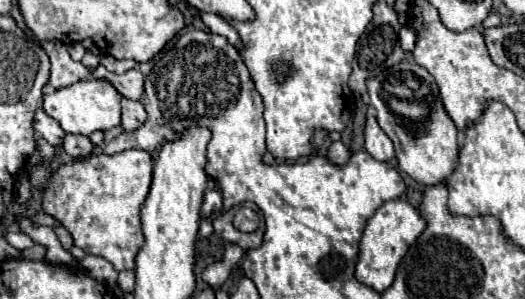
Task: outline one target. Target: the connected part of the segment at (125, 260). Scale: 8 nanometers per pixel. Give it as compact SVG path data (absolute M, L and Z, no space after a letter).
M128 149L116 155L92 155L82 161L62 165L50 179L48 189L44 191L42 207L48 215L56 217L74 237L74 245L82 247L88 255L98 255L108 259L116 271L134 269L134 259L140 247L144 245L140 209L148 197L152 185L152 155L140 149Z

